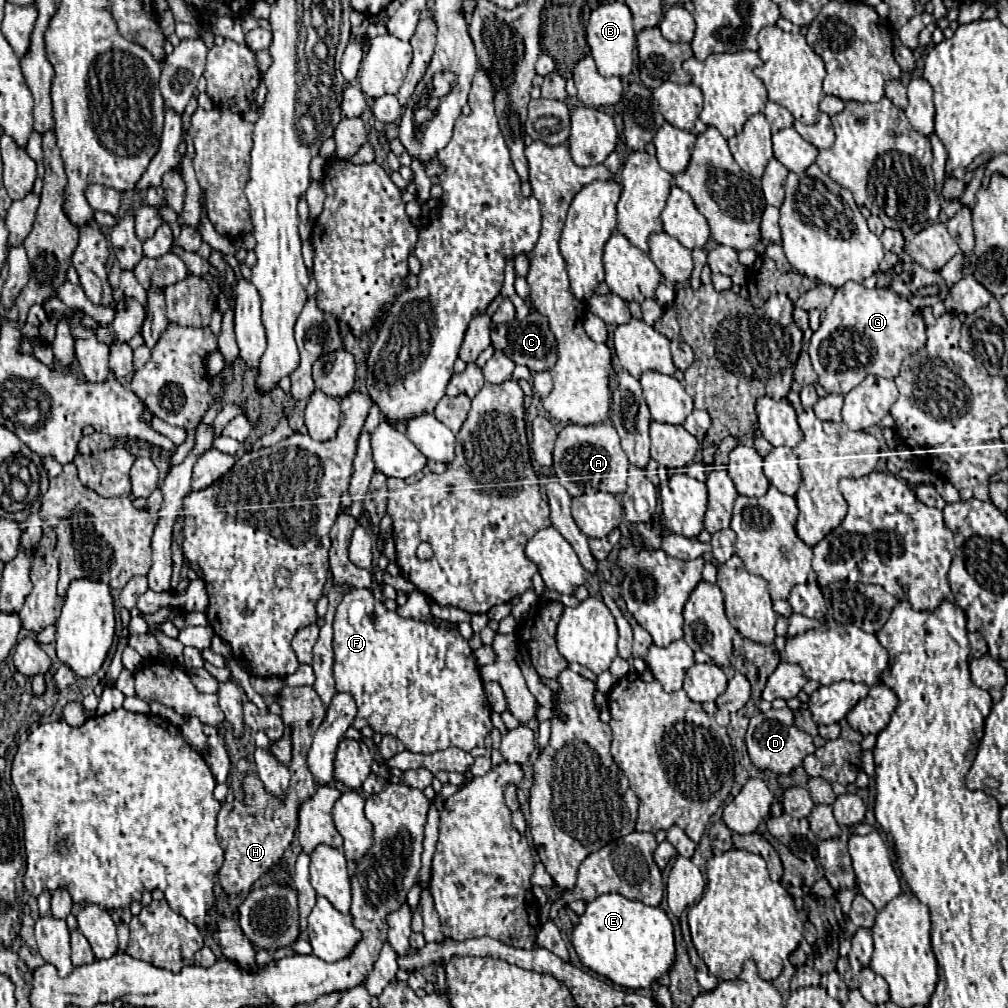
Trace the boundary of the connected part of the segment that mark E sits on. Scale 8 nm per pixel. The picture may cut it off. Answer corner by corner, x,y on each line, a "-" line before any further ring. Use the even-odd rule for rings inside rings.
603,894
587,904
585,914
579,918
579,924
573,928
573,946
589,970
599,976
609,978
613,984
623,988
649,988
657,982
665,972
671,970
675,960
675,940
673,940
673,924
661,908
647,906
639,900
627,900
619,894

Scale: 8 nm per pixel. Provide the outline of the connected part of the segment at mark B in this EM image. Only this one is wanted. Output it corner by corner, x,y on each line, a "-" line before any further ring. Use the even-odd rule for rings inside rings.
607,2
597,6
587,22
587,44
601,76
627,76
633,68
635,50
635,30
629,8
625,8
621,2

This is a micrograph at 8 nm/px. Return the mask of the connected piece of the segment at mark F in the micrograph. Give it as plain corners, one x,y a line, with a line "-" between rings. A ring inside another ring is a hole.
351,588
337,606
333,622
333,650
335,650
335,686
339,692
351,692
357,702
357,716
353,728
371,726
379,734
397,736
409,752
433,754
449,746
471,750
483,746
485,736
493,730
491,706
487,702
477,660
461,638
459,630
443,630
411,618
401,618
397,612
375,602
369,588

